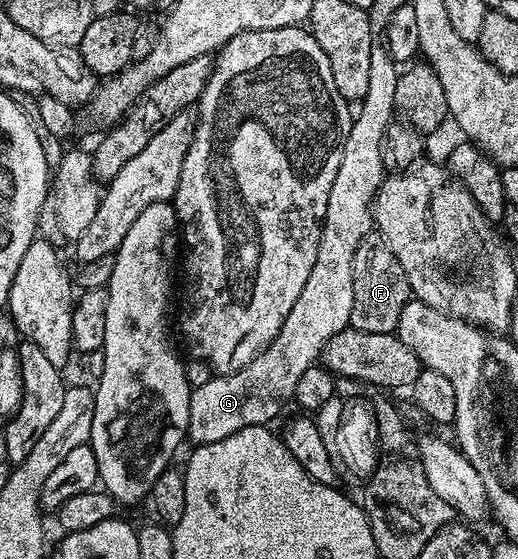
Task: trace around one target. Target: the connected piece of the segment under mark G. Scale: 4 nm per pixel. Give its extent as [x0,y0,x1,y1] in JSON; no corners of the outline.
[187,43,399,445]

